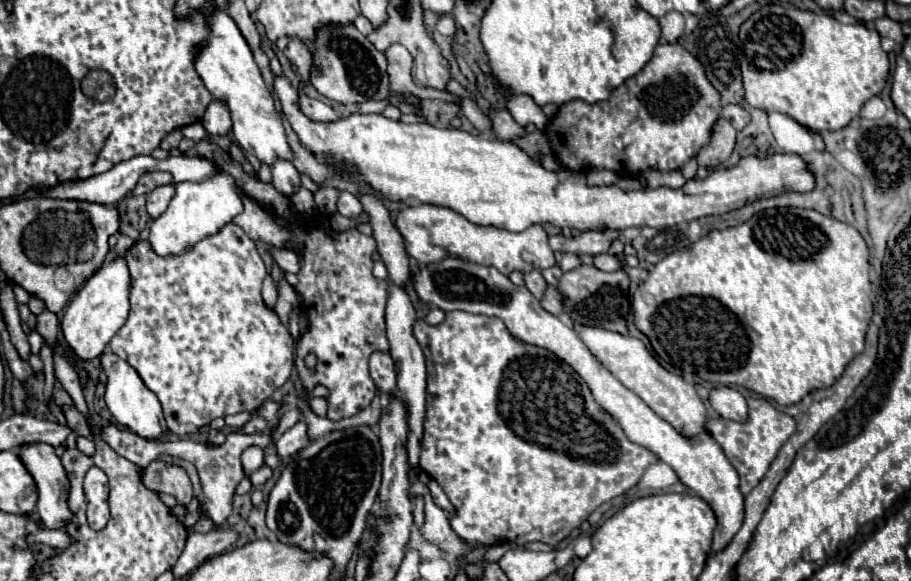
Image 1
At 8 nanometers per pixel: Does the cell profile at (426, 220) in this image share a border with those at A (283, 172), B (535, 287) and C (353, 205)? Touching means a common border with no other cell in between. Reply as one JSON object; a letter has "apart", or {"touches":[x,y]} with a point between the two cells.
{"A":"apart","B":{"touches":[532,270]},"C":"apart"}

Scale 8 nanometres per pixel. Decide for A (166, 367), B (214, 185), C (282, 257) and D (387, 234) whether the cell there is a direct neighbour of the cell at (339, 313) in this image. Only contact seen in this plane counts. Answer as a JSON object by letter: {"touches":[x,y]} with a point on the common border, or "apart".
{"A":{"touches":[243,231]},"B":{"touches":[242,206]},"C":{"touches":[290,250]},"D":{"touches":[375,241]}}

